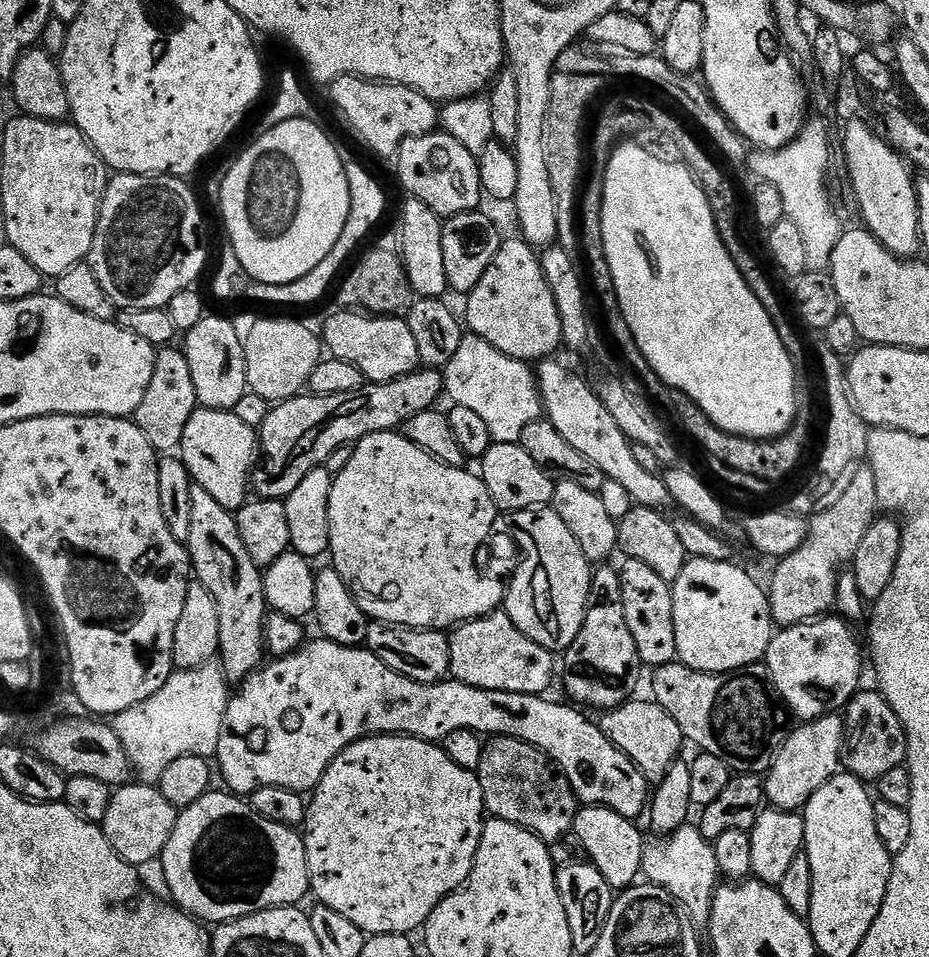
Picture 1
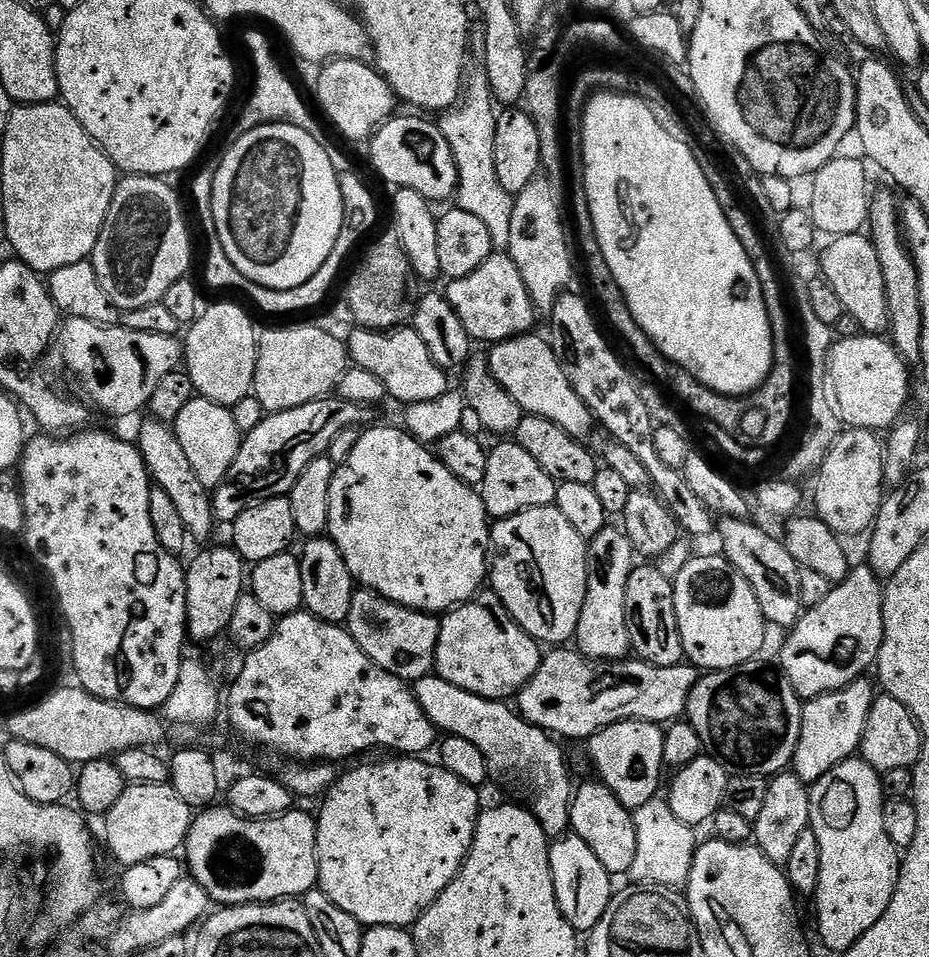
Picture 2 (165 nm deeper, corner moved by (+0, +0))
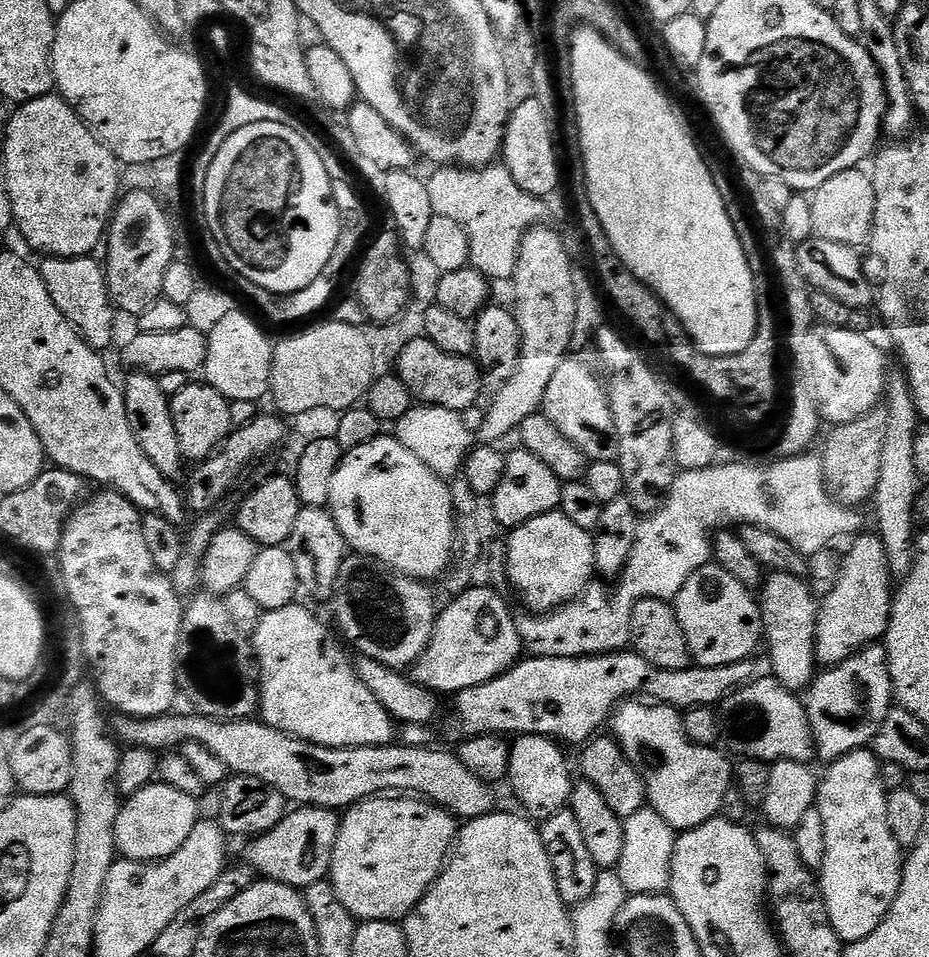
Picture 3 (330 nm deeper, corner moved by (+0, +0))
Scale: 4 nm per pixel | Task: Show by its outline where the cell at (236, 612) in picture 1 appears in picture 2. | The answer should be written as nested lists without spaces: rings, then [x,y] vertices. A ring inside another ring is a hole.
[[[151,418],[140,428],[140,433],[134,437],[142,458],[148,467],[148,475],[155,487],[166,490],[166,494],[174,501],[178,515],[186,526],[189,537],[200,540],[208,540],[212,536],[212,527],[217,527],[216,515],[212,512],[212,497],[210,490],[202,486],[202,482],[194,474],[190,461],[178,442],[175,431],[169,425],[163,424],[160,420]]]

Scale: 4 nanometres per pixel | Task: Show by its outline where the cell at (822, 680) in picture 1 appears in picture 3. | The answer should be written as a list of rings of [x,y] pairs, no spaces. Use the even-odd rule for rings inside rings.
[[[857,535],[852,548],[843,553],[838,586],[818,604],[816,658],[824,666],[840,664],[868,645],[883,641],[888,619],[892,616],[894,577],[888,568],[886,550],[879,536],[864,535]]]

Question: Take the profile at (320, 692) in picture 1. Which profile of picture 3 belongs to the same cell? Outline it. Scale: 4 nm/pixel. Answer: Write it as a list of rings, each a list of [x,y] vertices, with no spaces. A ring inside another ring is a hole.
[[[300,602],[282,606],[282,610],[264,612],[256,631],[251,633],[250,644],[254,649],[254,660],[258,665],[258,691],[260,694],[259,715],[264,723],[274,730],[282,730],[287,736],[297,736],[311,744],[327,748],[353,748],[393,743],[397,725],[382,702],[366,690],[358,678],[353,661],[348,661],[343,650],[328,640],[324,624]]]

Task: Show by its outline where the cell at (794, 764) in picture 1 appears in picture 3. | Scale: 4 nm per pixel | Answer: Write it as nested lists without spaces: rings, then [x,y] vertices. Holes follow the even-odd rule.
[[[883,643],[870,644],[840,664],[825,667],[806,692],[808,721],[817,757],[824,762],[841,760],[846,754],[868,748],[886,714],[894,707],[888,655]]]

